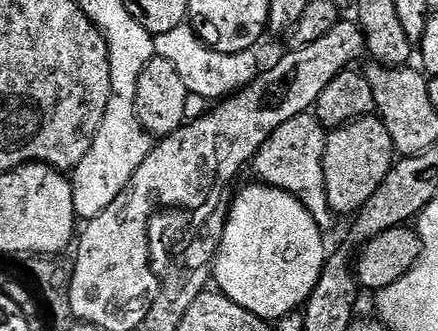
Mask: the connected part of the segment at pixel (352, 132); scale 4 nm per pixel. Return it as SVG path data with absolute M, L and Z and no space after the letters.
M378 116L362 117L359 121L343 126L326 134L327 146L324 149L323 171L328 203L335 215L358 213L365 203L381 187L381 179L389 175L397 154L393 139Z

